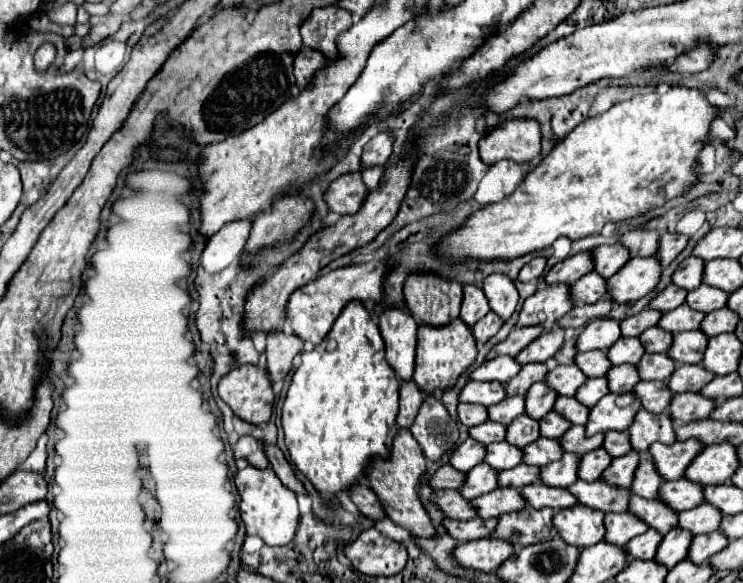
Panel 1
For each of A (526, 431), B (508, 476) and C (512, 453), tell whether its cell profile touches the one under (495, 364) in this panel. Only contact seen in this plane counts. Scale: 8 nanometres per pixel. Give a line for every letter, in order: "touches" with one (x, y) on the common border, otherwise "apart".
A: apart
B: apart
C: apart

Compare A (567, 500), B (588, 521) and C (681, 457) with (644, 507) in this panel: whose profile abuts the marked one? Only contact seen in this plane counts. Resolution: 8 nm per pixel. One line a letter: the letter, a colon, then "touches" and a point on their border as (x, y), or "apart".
A: apart
B: apart
C: apart

